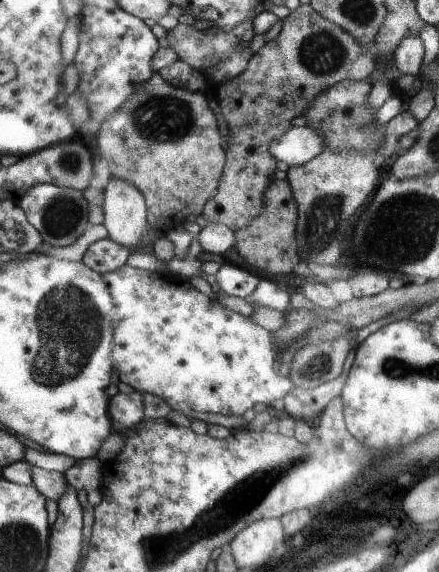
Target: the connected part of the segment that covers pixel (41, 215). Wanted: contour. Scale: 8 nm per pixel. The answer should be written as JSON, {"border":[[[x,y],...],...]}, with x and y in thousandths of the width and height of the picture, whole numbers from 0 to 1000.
{"border":[[[93,320],[75,325],[46,350],[64,383],[80,393],[109,430],[162,430],[171,427],[185,409],[203,399],[207,353],[189,334],[137,327],[121,320]]]}

